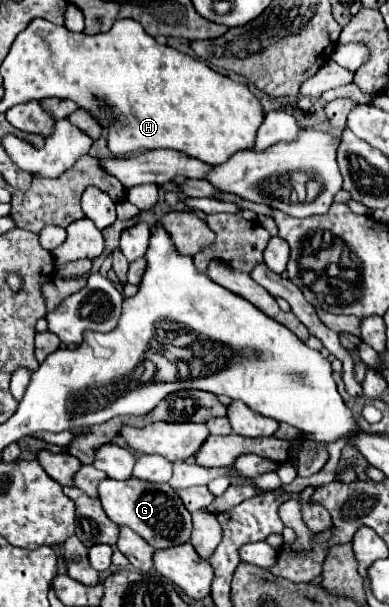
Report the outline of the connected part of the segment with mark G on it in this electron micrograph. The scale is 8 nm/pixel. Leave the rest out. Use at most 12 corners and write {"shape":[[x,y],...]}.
{"shape":[[104,478],[108,518],[150,546],[190,540],[192,516],[168,484]]}

